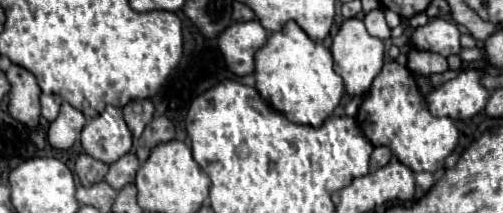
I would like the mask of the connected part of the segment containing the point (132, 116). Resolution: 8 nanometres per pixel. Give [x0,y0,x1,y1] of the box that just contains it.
[123,100,153,140]

